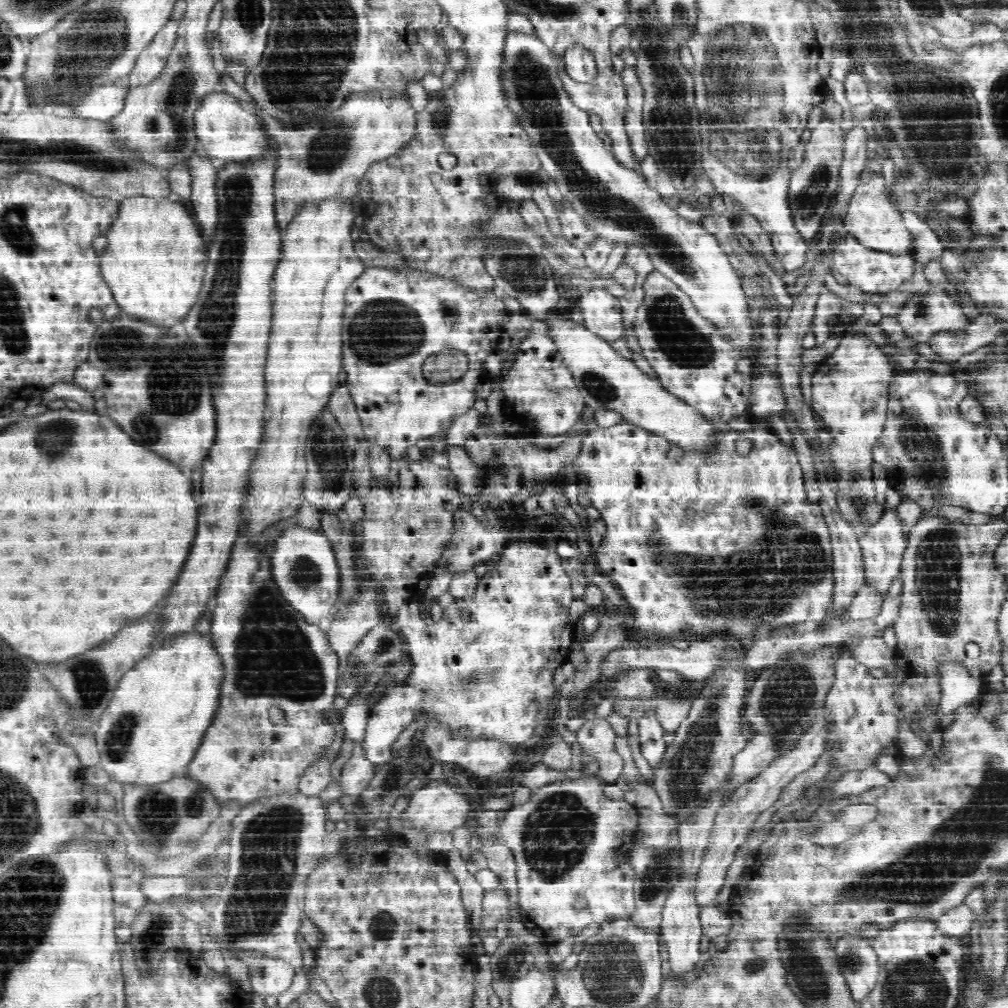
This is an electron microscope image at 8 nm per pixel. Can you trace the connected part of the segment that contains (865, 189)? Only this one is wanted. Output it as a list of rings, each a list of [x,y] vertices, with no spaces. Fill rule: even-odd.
[[[868,180],[864,183],[858,183],[855,189],[856,192],[854,191],[850,195],[845,208],[844,224],[842,226],[845,234],[858,238],[860,243],[867,248],[878,248],[880,251],[890,253],[908,253],[906,248],[910,248],[908,246],[910,232],[906,230],[901,213],[896,212],[890,206],[888,199],[882,196],[884,194],[882,184],[878,180],[876,182]]]

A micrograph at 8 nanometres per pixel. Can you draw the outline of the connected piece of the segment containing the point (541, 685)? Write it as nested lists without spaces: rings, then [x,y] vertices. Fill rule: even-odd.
[[[515,540],[496,560],[495,569],[486,573],[484,578],[480,580],[477,592],[473,596],[468,596],[462,599],[455,599],[450,603],[448,608],[444,609],[444,614],[439,622],[433,624],[425,624],[420,616],[419,604],[417,601],[408,601],[404,606],[398,608],[396,612],[396,624],[400,628],[399,632],[404,634],[406,642],[408,642],[409,662],[411,673],[408,675],[408,684],[402,687],[396,687],[388,690],[386,696],[374,705],[373,713],[368,720],[363,739],[358,743],[359,750],[363,757],[375,768],[387,766],[401,753],[396,752],[394,744],[398,742],[398,736],[405,730],[406,726],[416,720],[422,720],[425,716],[437,716],[441,722],[451,724],[453,728],[461,730],[463,734],[489,734],[492,737],[500,737],[500,739],[508,739],[512,743],[519,746],[528,742],[529,738],[535,733],[536,727],[545,721],[552,721],[550,718],[551,711],[549,705],[555,701],[559,689],[552,684],[552,676],[556,668],[569,657],[569,648],[572,646],[574,639],[574,630],[572,630],[572,620],[570,620],[570,604],[572,604],[572,594],[570,594],[570,578],[568,573],[562,568],[562,558],[554,550],[553,546],[543,546],[538,541],[532,540]],[[466,608],[470,611],[471,619],[464,622],[461,618],[461,609]]]

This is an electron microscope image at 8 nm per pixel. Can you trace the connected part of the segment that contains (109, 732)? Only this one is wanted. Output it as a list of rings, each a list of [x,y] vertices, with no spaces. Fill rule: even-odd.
[[[194,632],[174,641],[154,650],[126,671],[118,681],[106,710],[100,716],[94,736],[101,758],[98,766],[108,774],[111,783],[146,788],[182,777],[201,737],[210,726],[208,722],[212,720],[212,712],[217,707],[216,692],[219,692],[222,668],[220,659],[210,645],[209,635],[202,636]]]

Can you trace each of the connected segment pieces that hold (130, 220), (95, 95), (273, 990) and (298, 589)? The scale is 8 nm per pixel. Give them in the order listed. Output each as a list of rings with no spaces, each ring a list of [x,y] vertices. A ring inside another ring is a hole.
[[[128,197],[119,202],[119,216],[111,224],[105,235],[108,237],[108,246],[99,253],[99,267],[105,283],[109,286],[115,303],[126,316],[132,316],[134,320],[142,322],[142,324],[150,324],[150,326],[174,326],[178,322],[184,322],[186,314],[190,312],[190,308],[196,304],[198,294],[202,290],[202,276],[204,276],[204,260],[206,260],[206,244],[204,238],[200,236],[200,230],[196,226],[196,222],[192,220],[190,212],[182,205],[181,202],[173,202],[168,198],[156,197]]]
[[[127,80],[108,83],[94,88],[76,110],[88,119],[108,121],[126,108],[127,94],[131,86]]]
[[[240,956],[248,964],[252,990],[261,997],[276,996],[292,985],[295,970],[286,959],[270,956]]]
[[[294,524],[294,526],[288,526],[288,529],[280,530],[280,534],[278,537],[273,540],[270,549],[268,550],[268,561],[269,561],[269,570],[272,572],[272,579],[274,583],[276,583],[276,587],[280,590],[280,594],[292,604],[292,607],[300,613],[308,622],[312,622],[312,624],[316,624],[318,620],[320,620],[320,624],[323,624],[322,618],[328,618],[332,612],[334,612],[334,608],[337,604],[336,602],[336,560],[334,560],[334,554],[332,554],[332,548],[330,548],[330,542],[328,542],[328,538],[326,538],[325,534],[322,532],[318,532],[318,530],[312,530],[312,528],[306,528],[306,526],[298,526],[298,524]]]

